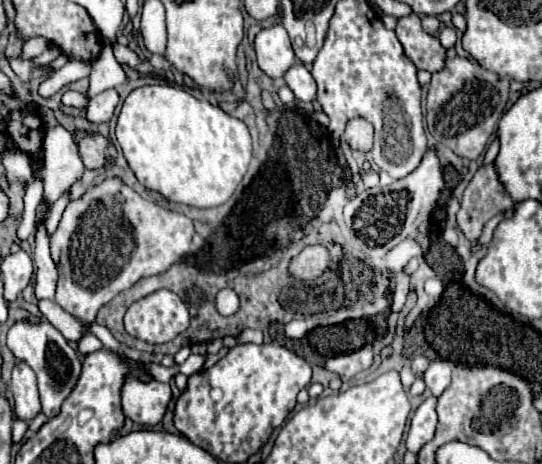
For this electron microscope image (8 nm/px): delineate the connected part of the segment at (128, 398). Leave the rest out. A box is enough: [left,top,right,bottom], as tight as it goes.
[121,374,171,426]

